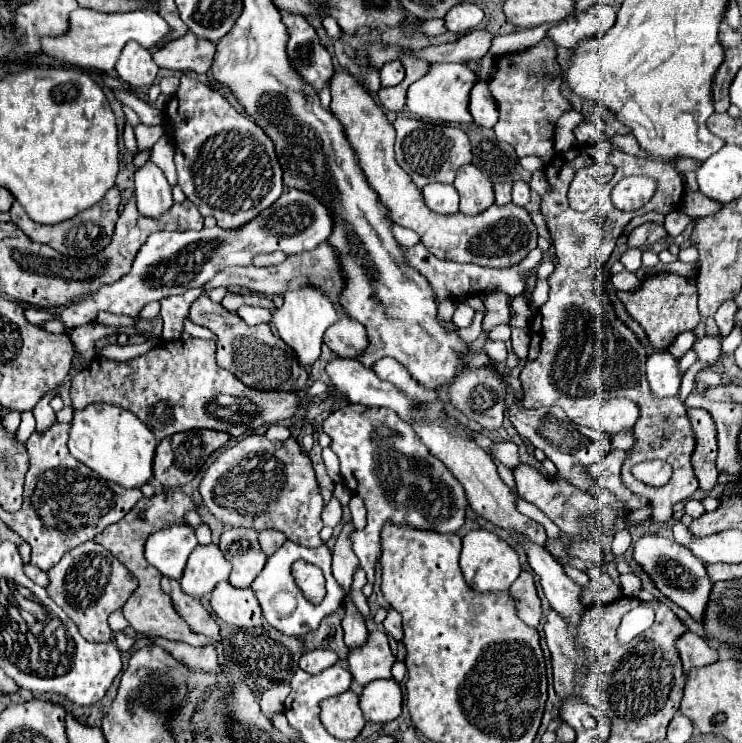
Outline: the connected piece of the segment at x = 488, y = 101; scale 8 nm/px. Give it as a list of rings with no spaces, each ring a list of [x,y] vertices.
[[[477,81],[477,85],[471,91],[471,115],[473,121],[481,127],[493,127],[499,121],[499,111],[497,103],[493,101],[493,95],[489,93],[489,87],[485,81]]]

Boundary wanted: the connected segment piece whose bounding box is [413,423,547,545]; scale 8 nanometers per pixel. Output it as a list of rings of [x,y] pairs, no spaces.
[[[415,423],[413,425],[415,433],[421,437],[421,441],[429,447],[429,451],[433,455],[437,455],[451,471],[453,475],[463,483],[465,487],[465,493],[467,493],[467,499],[469,499],[469,505],[481,515],[485,517],[487,521],[495,523],[497,527],[501,529],[515,529],[515,531],[521,531],[527,539],[539,543],[539,545],[545,545],[545,529],[543,525],[539,525],[537,521],[529,519],[527,515],[521,515],[515,507],[515,497],[511,495],[509,487],[501,481],[501,477],[497,475],[497,467],[495,463],[489,459],[489,455],[477,447],[477,443],[473,441],[465,441],[461,437],[455,437],[451,435],[443,425],[439,423]]]

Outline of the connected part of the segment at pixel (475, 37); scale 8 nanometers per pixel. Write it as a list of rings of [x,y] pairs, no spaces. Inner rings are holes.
[[[471,31],[455,43],[427,45],[427,47],[423,47],[419,51],[411,51],[411,53],[413,53],[413,57],[423,59],[427,63],[445,63],[445,61],[463,63],[467,59],[483,57],[491,47],[491,39],[493,37],[487,31]]]

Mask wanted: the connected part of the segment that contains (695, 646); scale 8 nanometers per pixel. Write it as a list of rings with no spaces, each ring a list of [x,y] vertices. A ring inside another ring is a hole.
[[[687,631],[677,641],[677,651],[681,655],[685,673],[689,673],[689,669],[693,669],[693,667],[705,667],[705,665],[717,661],[717,657],[719,657],[717,649],[709,647],[709,643],[703,637],[699,637],[691,631]]]

